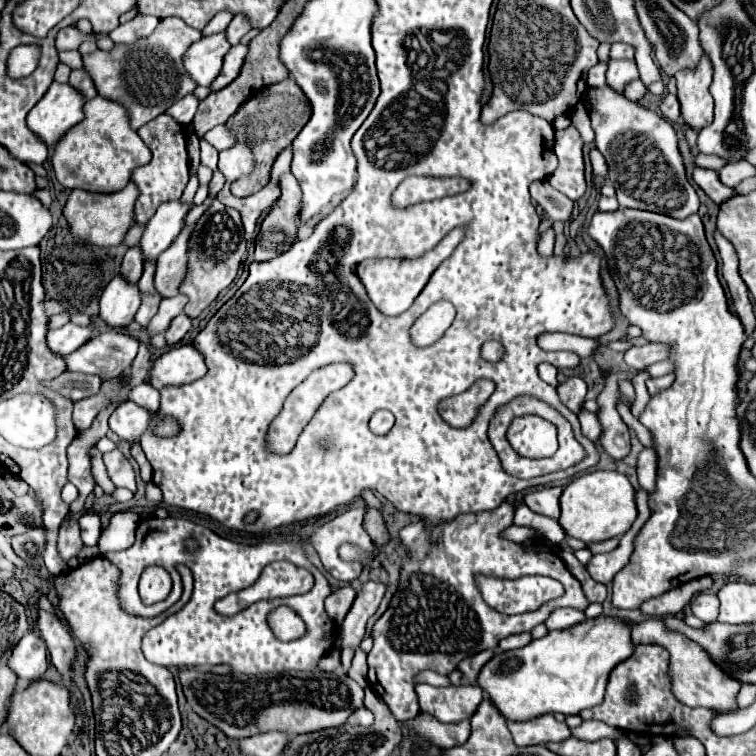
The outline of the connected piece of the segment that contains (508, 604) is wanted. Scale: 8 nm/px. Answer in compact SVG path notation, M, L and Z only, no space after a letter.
M527 575L517 580L479 576L483 600L501 614L521 614L539 608L541 602L563 594L563 586L549 576Z

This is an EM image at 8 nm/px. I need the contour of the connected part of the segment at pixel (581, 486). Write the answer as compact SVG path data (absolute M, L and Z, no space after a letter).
M589 472L575 478L561 494L561 518L559 524L567 536L583 542L601 542L613 536L623 536L637 518L635 490L625 474L621 472Z

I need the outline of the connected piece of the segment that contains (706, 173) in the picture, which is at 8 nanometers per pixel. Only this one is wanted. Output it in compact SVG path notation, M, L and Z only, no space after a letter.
M695 168L693 172L693 180L697 182L697 186L715 202L715 204L723 204L725 200L733 198L737 192L729 186L725 186L719 180L719 172L717 170L709 170L709 168Z

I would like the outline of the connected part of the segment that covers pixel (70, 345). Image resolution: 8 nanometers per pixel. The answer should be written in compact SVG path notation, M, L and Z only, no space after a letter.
M69 322L63 328L57 328L57 330L49 332L47 334L47 344L53 352L59 352L59 354L67 356L67 354L79 350L83 344L87 344L95 336L97 336L97 332L95 332L93 324L77 326L73 322Z

